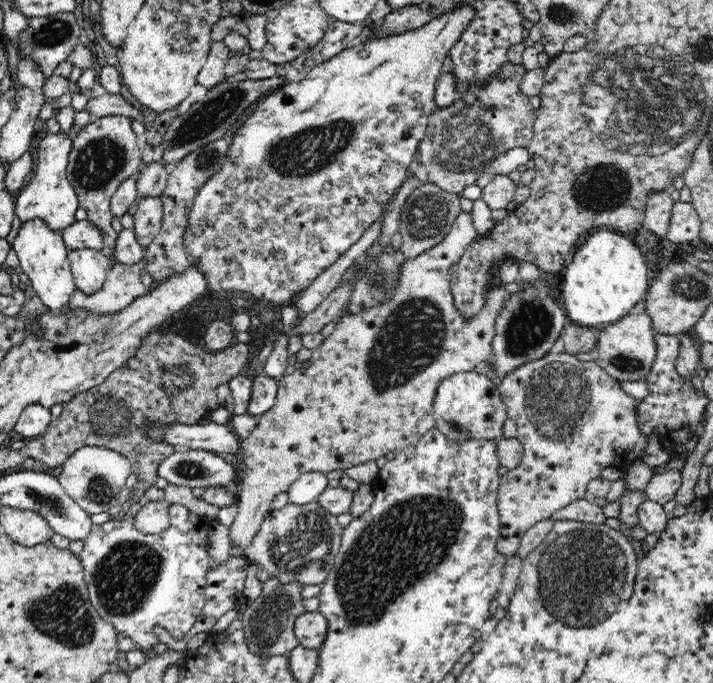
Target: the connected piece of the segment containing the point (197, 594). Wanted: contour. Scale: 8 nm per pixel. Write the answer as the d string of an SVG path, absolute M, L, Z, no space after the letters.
M152 486L134 499L127 512L122 513L123 519L110 519L102 524L94 524L84 540L84 550L79 558L84 567L88 596L98 615L126 638L131 638L135 648L144 651L158 642L154 633L155 626L168 629L174 639L186 640L192 634L193 624L206 602L204 592L207 586L206 576L210 570L207 536L208 530L212 528L212 518L190 511L181 504L171 504L168 507L170 526L160 534L144 534L134 526L134 516L138 514L138 510L148 502L164 500L164 492Z

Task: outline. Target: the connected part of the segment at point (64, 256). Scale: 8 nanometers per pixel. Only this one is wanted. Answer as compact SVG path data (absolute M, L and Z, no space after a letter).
M33 218L23 222L13 242L13 249L19 258L18 271L28 283L31 294L36 291L38 298L48 307L48 312L60 313L67 308L67 302L76 290L76 283L68 262L68 247L64 243L64 237L57 230L48 227L44 220Z

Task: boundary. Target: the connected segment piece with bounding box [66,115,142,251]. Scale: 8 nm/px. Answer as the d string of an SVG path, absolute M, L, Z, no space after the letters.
M127 116L95 117L94 122L73 135L66 168L68 181L78 195L79 208L86 210L87 218L100 229L105 246L113 251L119 233L112 229L111 197L123 180L133 176L142 161L136 132L130 122Z

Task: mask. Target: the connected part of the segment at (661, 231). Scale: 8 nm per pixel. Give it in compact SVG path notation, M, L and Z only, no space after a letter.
M660 190L660 192L647 194L647 208L643 224L659 238L665 238L668 234L670 214L675 204L669 193L669 190Z

